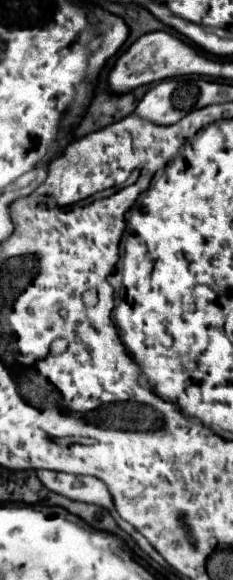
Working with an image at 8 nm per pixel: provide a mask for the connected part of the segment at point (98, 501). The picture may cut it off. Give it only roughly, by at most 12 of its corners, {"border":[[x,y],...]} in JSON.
{"border":[[38,470],[40,482],[76,502],[110,510],[116,524],[158,562],[150,542],[122,520],[104,482],[54,470]]}

